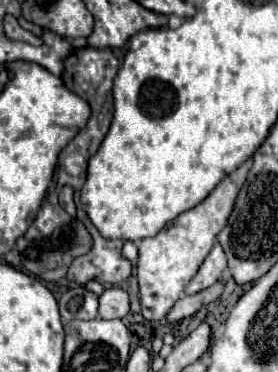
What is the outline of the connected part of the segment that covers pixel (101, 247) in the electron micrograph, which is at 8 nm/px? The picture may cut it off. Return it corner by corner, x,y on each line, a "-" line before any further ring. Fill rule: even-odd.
59,171
59,181
57,181
59,185
57,185
57,189
55,189
55,193
59,191
59,187
61,187
61,185
71,185
71,187
75,189
77,217
79,217
79,221
83,221
83,223
85,223
87,231
93,235
93,247
91,247
91,251
89,251
89,253
85,253
83,257
77,257
77,259
71,263
71,267
69,267
69,271
67,271
67,279
69,279
69,281
75,281
75,283
79,283
79,285
85,285
85,283
87,283
87,281
91,281
91,279
97,279
97,281
101,281
101,283
105,283
105,285
117,285
117,283
125,281
125,279
131,275
131,263
129,263
129,261
121,255
123,241
119,241
119,239
111,241
111,239
101,237
101,235
99,235
99,231
95,229
95,225
89,221
87,213
81,209
81,203
79,203
77,193
79,193
79,189
83,187
83,181
85,181
85,175
79,175
79,177
69,177
69,175
65,175
63,171

